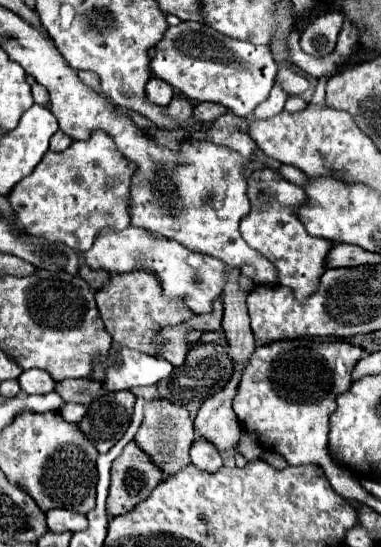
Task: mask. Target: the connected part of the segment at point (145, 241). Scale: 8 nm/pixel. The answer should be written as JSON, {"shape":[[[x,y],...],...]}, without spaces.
{"shape":[[[128,226],[120,232],[104,230],[100,238],[96,238],[94,246],[84,254],[84,260],[90,268],[104,268],[110,274],[122,274],[130,270],[146,268],[152,274],[160,276],[160,284],[164,288],[164,296],[168,298],[184,298],[184,302],[194,310],[195,314],[212,312],[212,300],[222,294],[226,264],[214,256],[200,254],[188,250],[184,244],[176,240],[156,238],[142,228]]]}

